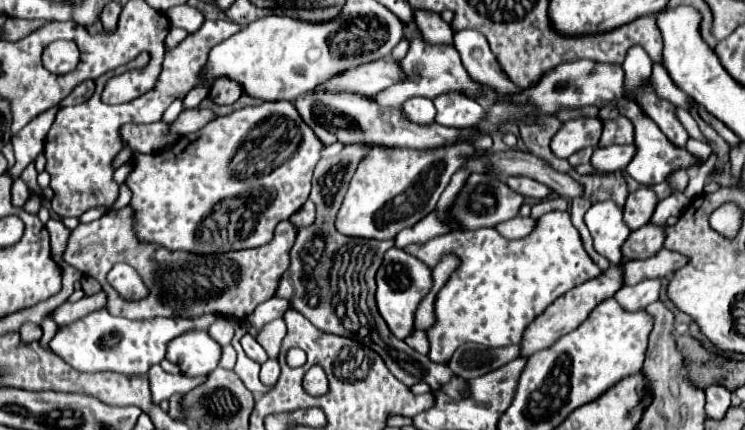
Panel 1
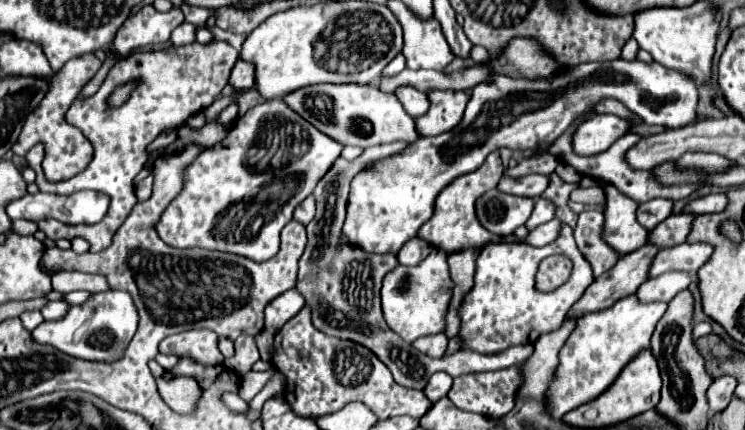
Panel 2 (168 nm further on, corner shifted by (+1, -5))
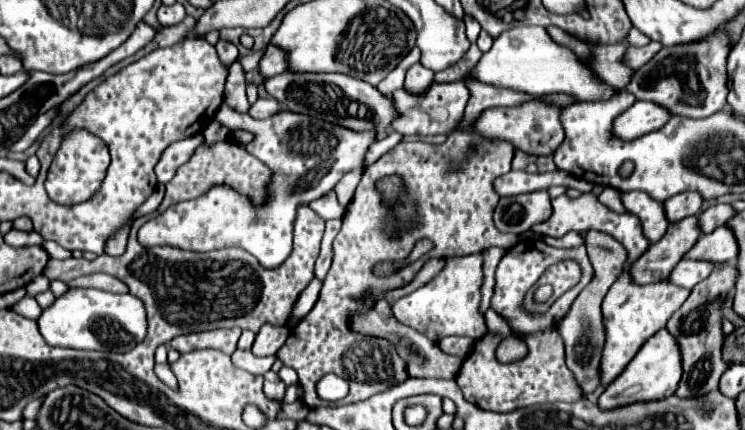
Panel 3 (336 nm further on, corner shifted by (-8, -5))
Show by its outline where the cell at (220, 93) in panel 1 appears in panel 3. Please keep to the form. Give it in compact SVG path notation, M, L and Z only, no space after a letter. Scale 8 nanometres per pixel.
M269 45L259 65L263 77L273 77L277 73L283 73L287 67L289 67L289 53L277 45Z

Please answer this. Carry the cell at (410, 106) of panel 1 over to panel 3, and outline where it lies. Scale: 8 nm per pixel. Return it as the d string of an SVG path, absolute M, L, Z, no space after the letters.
M415 63L407 69L405 89L413 91L413 93L423 93L425 89L429 89L431 83L433 83L433 71L425 69L421 63Z

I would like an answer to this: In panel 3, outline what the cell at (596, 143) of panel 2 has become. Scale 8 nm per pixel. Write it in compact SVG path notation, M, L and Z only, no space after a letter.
M637 101L615 121L615 133L621 139L631 141L645 133L661 129L669 119L671 119L671 113L667 109L661 109L661 105L651 101Z

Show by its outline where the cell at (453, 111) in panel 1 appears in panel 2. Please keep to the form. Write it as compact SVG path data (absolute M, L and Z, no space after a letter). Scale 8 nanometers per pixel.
M432 91L428 93L430 109L424 117L416 119L416 127L420 129L422 137L434 137L440 133L446 133L454 129L464 115L464 109L468 105L468 93L466 91Z

